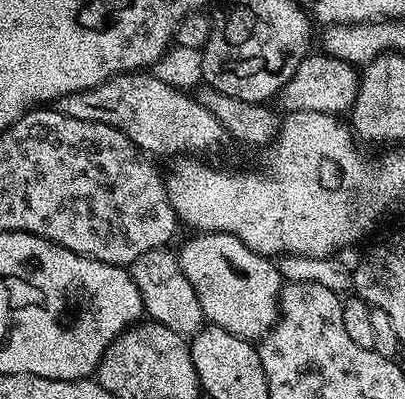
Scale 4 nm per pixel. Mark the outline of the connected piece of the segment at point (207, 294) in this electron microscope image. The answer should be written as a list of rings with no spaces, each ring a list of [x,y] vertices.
[[[203,233],[193,241],[185,243],[178,249],[182,275],[190,279],[190,287],[194,287],[194,295],[198,295],[198,303],[202,303],[205,322],[222,327],[234,335],[243,337],[253,343],[259,342],[264,334],[271,331],[280,315],[280,295],[282,292],[282,278],[275,260],[258,255],[229,233]]]

